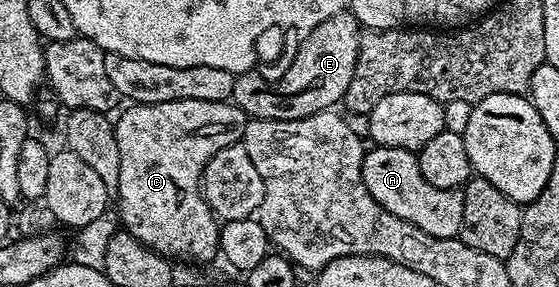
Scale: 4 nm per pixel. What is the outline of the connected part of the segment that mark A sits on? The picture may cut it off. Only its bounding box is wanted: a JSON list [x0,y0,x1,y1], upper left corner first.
[363,146,463,239]

